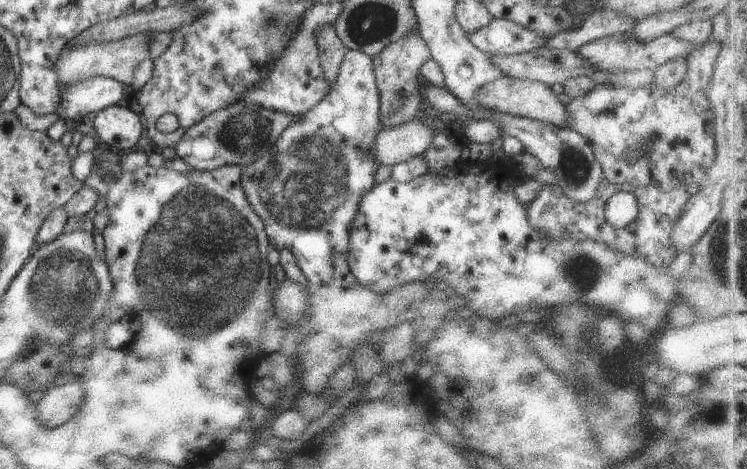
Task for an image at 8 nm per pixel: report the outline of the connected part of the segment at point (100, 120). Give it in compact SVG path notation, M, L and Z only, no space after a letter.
M118 104L99 111L94 120L95 133L101 142L116 150L134 147L141 137L143 128L143 122L136 112Z

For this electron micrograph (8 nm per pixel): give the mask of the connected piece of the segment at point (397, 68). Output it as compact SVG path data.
M418 26L408 30L400 40L388 44L382 52L373 57L374 75L380 92L379 120L381 127L392 128L398 124L414 121L426 113L426 105L420 94L420 66L431 58L430 50L420 35Z

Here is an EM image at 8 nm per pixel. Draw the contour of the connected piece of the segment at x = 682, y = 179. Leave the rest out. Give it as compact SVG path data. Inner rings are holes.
M719 37L709 40L702 47L690 52L686 77L670 90L654 90L651 85L636 89L615 87L611 84L598 85L588 94L574 98L566 105L568 127L584 136L602 168L603 177L613 184L658 185L664 192L672 188L689 189L699 186L716 158L713 103L721 89L720 67L723 67L724 59L731 59L730 54L730 50Z

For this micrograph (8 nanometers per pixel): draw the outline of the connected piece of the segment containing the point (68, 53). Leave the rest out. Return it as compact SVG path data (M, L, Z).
M140 32L128 38L120 40L92 42L92 44L72 44L62 48L56 62L54 62L54 72L58 78L58 90L60 95L66 90L70 90L70 86L76 86L78 82L84 82L88 78L96 76L109 77L118 80L121 84L130 85L134 78L134 70L138 65L147 60L151 54L148 50L148 36L152 36L155 32Z

